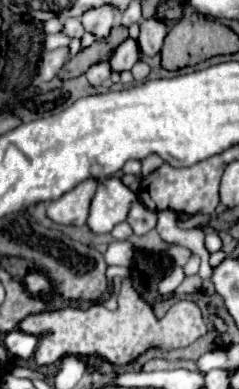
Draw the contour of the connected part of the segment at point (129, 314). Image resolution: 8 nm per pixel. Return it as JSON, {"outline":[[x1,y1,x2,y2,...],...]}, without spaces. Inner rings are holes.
{"outline":[[124,278,118,296,118,308,114,312,104,310,102,304,94,304,88,310,46,310,24,318,19,329,39,337,33,356,38,365,53,364,66,355,98,355,116,366,126,366,150,348,174,350,196,342,206,334,206,320,202,318,202,312,194,302,176,302,172,310,168,310,168,316,164,320,158,320,152,312,152,306,134,290,132,280]]}

